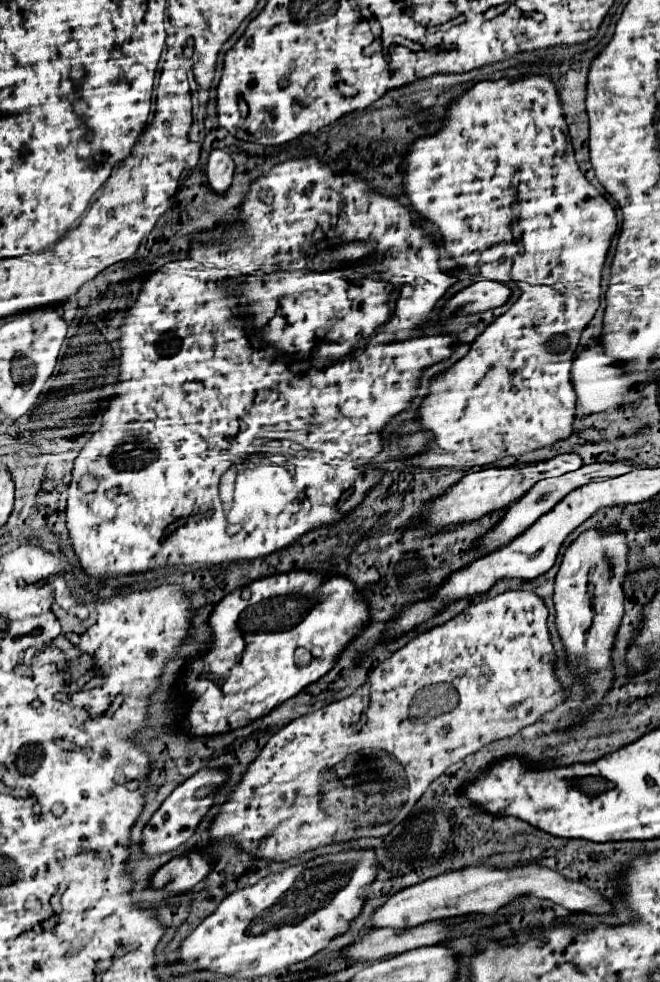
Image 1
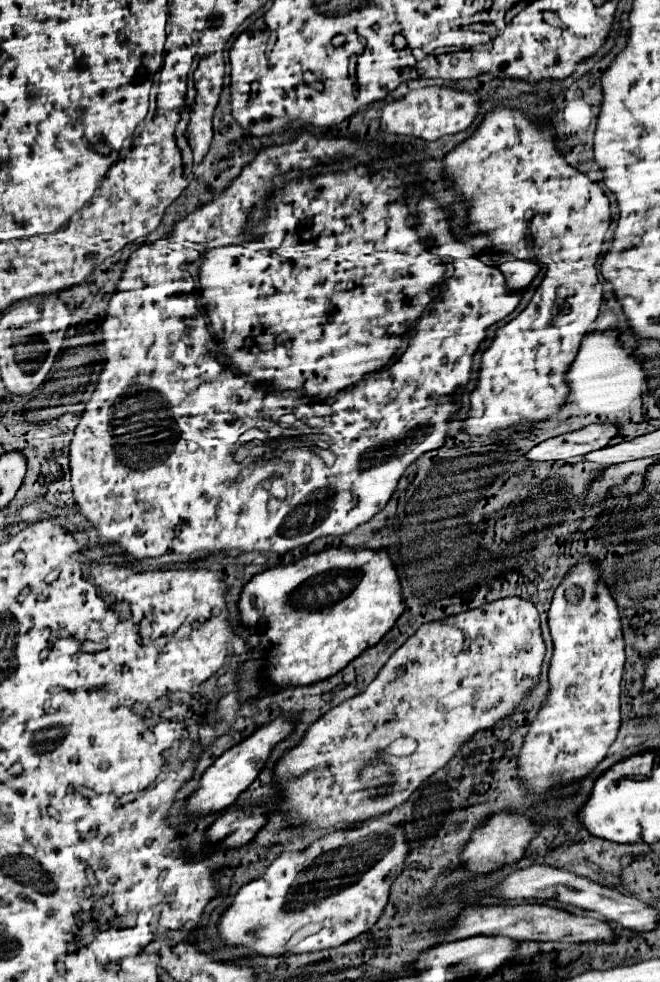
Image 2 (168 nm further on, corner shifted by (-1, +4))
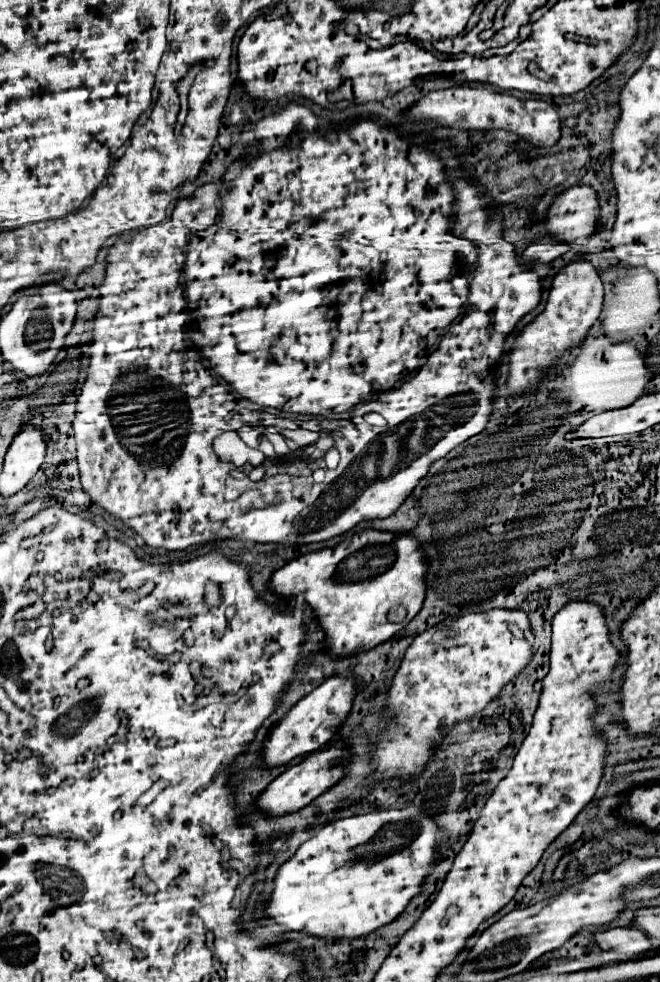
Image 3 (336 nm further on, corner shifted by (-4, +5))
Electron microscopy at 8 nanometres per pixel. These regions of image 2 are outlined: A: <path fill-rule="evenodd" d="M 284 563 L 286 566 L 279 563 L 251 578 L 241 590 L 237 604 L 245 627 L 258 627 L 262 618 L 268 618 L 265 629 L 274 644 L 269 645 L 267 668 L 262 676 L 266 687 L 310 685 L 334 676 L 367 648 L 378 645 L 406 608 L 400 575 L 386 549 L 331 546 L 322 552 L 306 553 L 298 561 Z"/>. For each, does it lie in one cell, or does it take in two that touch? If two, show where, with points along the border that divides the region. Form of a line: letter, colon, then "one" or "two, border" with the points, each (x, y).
A: one

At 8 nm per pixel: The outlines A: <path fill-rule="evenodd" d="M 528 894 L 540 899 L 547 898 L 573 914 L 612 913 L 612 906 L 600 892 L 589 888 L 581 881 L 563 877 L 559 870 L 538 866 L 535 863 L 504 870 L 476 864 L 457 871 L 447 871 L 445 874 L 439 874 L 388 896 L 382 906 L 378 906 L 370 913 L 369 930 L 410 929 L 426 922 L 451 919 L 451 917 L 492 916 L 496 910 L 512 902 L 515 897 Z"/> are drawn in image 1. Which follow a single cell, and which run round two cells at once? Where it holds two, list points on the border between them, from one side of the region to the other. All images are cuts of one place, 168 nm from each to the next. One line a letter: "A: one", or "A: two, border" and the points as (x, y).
A: one

